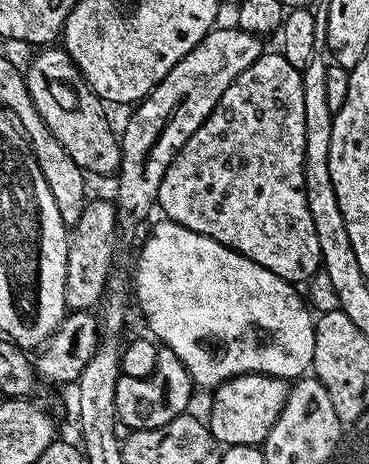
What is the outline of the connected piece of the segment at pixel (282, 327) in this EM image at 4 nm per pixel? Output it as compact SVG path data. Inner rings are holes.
M161 220L150 230L150 235L146 238L146 243L142 246L142 251L138 254L138 263L134 266L134 282L132 278L132 294L138 297L138 306L142 309L142 314L146 317L146 322L150 325L149 333L163 347L176 352L176 356L184 364L184 368L190 373L191 379L202 386L217 388L230 378L235 378L237 374L271 374L273 378L285 378L287 380L297 379L305 375L311 369L314 361L314 323L315 319L310 318L310 310L302 306L302 298L297 294L295 287L291 283L284 281L280 276L268 272L260 264L248 260L240 252L212 240L212 236L200 236L200 232L192 232L190 228L184 228L180 224L169 220Z

